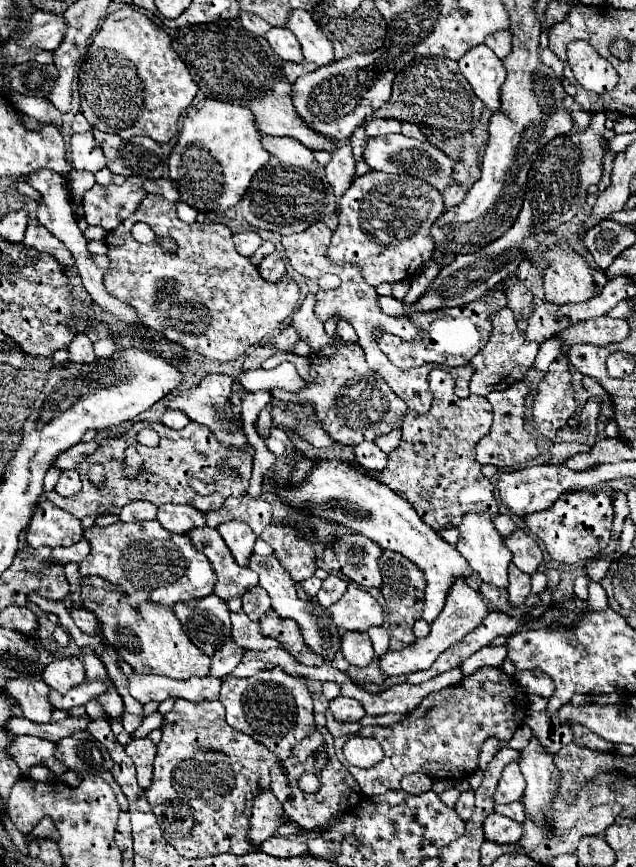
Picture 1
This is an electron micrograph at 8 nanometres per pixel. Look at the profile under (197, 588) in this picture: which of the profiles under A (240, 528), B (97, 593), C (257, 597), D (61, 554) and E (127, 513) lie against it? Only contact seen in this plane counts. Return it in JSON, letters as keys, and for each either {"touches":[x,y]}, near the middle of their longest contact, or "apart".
{"A":"apart","B":{"touches":[126,593]},"C":"apart","D":{"touches":[90,546]},"E":{"touches":[138,520]}}

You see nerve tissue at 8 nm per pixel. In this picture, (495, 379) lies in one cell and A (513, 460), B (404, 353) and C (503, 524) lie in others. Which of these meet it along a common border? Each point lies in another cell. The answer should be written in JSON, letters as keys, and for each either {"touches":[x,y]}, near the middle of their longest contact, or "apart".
{"A":{"touches":[506,388]},"B":{"touches":[489,333]},"C":"apart"}

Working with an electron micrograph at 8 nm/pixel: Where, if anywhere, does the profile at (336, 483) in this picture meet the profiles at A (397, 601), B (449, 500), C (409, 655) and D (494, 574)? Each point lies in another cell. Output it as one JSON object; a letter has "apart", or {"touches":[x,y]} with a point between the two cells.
{"A":{"touches":[418,567]},"B":{"touches":[410,505]},"C":{"touches":[445,597]},"D":{"touches":[464,557]}}

